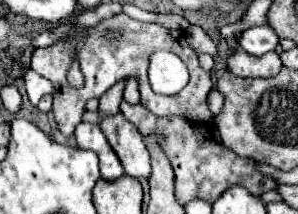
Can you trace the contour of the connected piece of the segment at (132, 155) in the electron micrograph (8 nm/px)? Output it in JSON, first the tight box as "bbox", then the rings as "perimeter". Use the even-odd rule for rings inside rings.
{"bbox":[100,113,150,179],"perimeter":[[[122,113],[106,117],[100,127],[118,155],[124,173],[134,179],[146,179],[150,175],[150,157],[140,131]]]}

